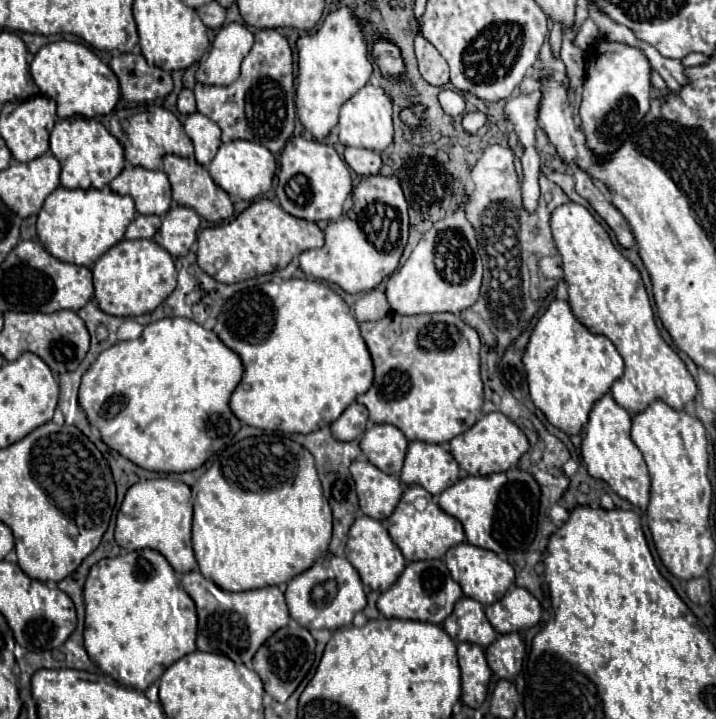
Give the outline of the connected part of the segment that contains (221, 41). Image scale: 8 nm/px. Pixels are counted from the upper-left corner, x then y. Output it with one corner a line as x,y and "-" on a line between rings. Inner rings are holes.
230,23
218,31
208,57
196,71
196,81
206,85
230,85
238,79
240,63
248,55
254,35
238,23

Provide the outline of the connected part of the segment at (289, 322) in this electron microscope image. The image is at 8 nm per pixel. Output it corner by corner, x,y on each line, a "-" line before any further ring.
288,279
288,281
282,281
282,283
274,283
274,281
268,281
268,283
262,283
262,285
256,285
252,289
246,289
246,291
240,291
240,293
234,293
226,305
222,307
220,315
218,315
218,321
214,325
214,333
220,337
220,341
230,347
234,353
238,353
238,357
242,359
242,365
244,365
244,377
242,381
238,383
236,391
232,393
230,397
230,409
232,413
244,421
246,425
250,427
258,427
258,429
266,429
266,431
284,431
284,433
312,433
316,431
318,427
324,427
324,425
330,425
332,421
336,421
342,411
352,403
356,401
358,395
366,393
372,385
372,379
374,379
374,369
372,369
372,359
370,359
370,353
368,353
368,347
360,335
360,329
358,329
358,323
350,311
350,307
346,305
346,301
336,295
330,287
326,287
324,283
320,281
314,281
314,279

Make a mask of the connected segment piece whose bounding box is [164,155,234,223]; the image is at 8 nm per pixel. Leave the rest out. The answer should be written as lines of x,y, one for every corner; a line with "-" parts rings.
166,155
166,157
164,157
164,173
166,173
168,179
170,179
172,199
174,199
178,205
192,207
198,215
202,215
206,221
212,221
212,223
218,223
218,221
224,221
224,219
232,217
234,207
232,207
232,201
230,201
228,193
222,191
222,189
212,181
212,177
208,175
208,171
206,171
202,165
198,165
196,161
184,159
184,157
176,157
176,155

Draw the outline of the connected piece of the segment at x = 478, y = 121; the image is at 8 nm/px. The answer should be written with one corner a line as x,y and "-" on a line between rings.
474,111
474,113
466,113
462,117
462,127
468,131
468,133
476,133
482,125
488,123
488,117
486,113
480,113
480,111

